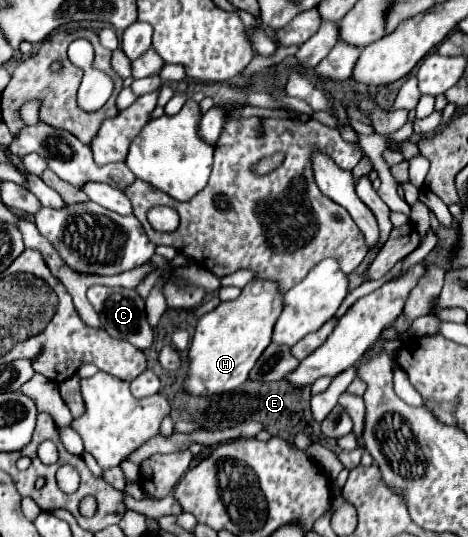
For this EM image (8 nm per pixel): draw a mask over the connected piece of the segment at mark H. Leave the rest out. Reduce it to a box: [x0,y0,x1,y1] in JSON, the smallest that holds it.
[184,280,284,396]

